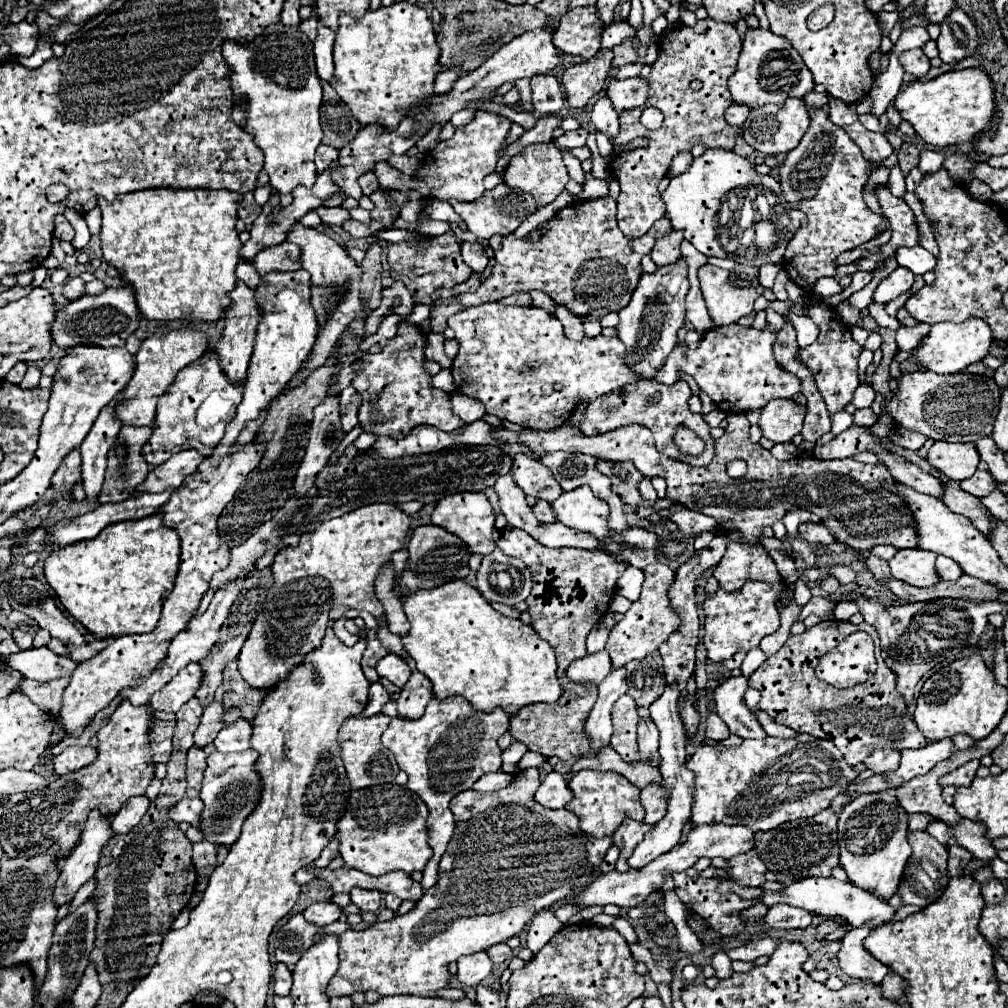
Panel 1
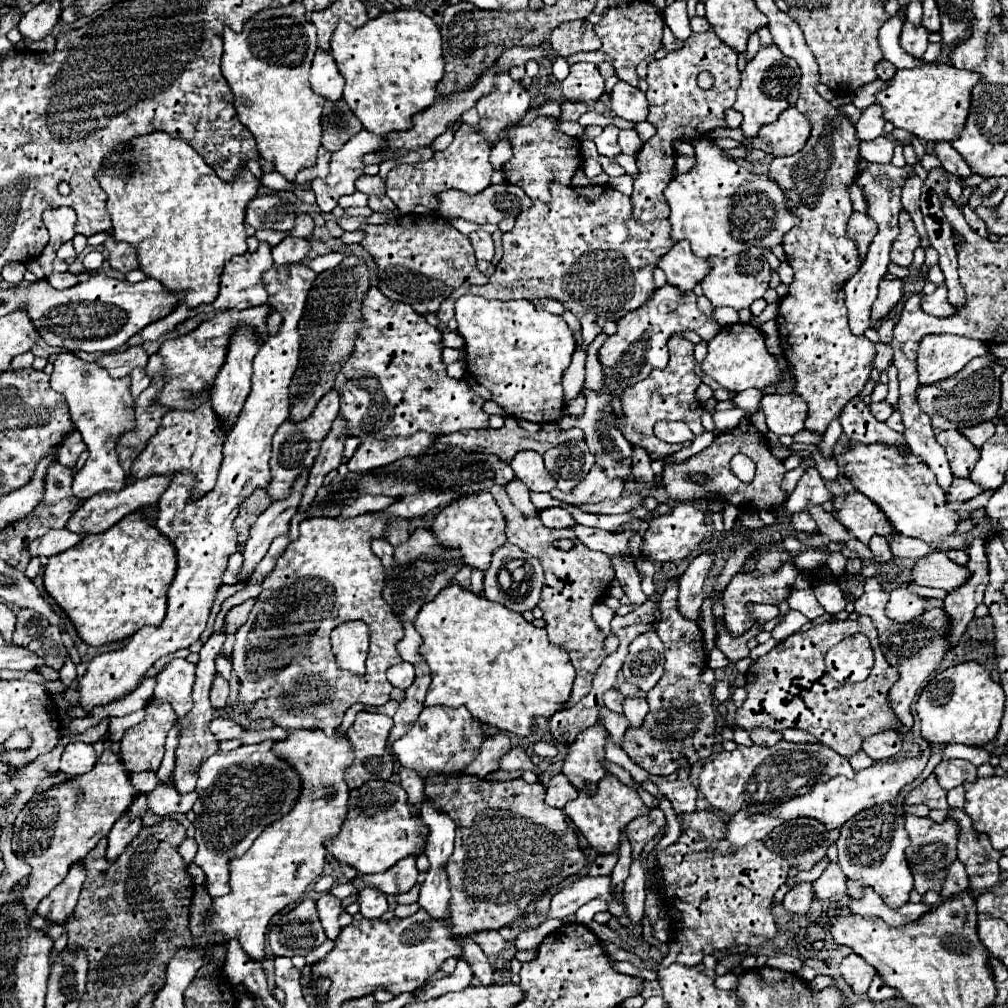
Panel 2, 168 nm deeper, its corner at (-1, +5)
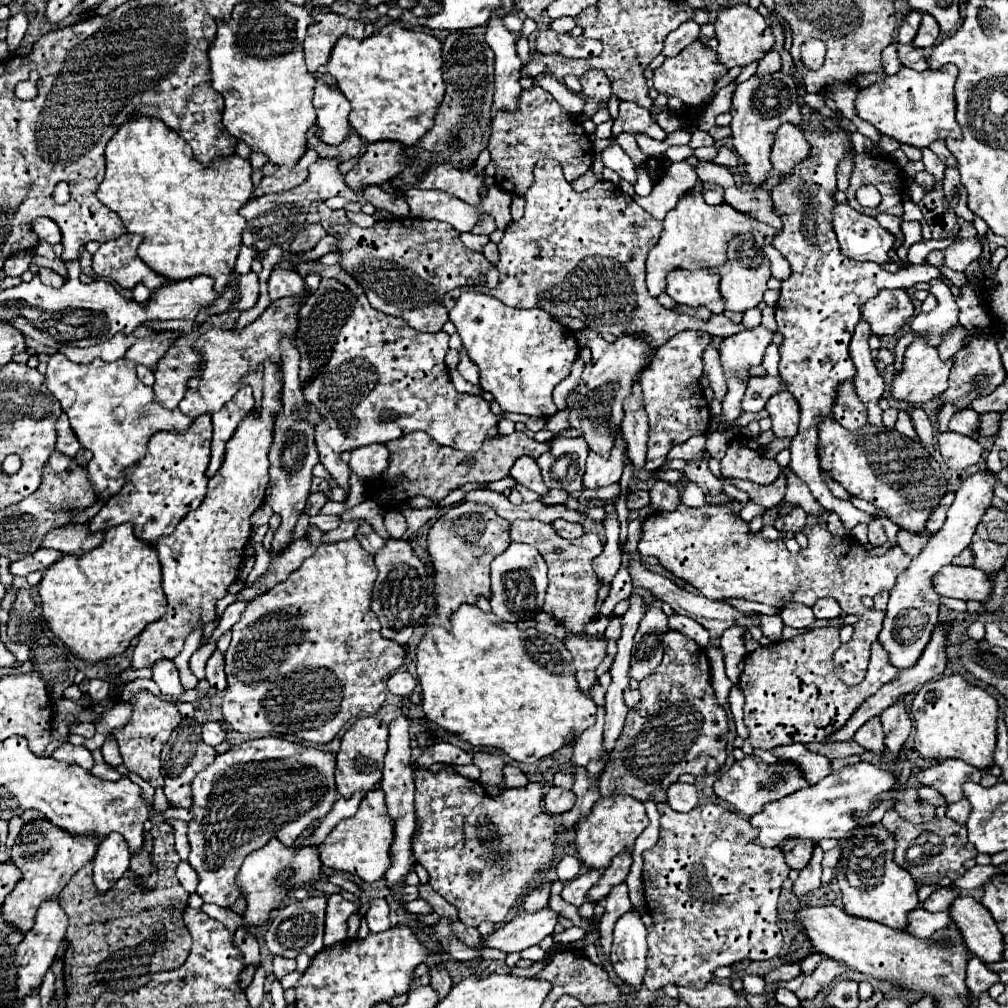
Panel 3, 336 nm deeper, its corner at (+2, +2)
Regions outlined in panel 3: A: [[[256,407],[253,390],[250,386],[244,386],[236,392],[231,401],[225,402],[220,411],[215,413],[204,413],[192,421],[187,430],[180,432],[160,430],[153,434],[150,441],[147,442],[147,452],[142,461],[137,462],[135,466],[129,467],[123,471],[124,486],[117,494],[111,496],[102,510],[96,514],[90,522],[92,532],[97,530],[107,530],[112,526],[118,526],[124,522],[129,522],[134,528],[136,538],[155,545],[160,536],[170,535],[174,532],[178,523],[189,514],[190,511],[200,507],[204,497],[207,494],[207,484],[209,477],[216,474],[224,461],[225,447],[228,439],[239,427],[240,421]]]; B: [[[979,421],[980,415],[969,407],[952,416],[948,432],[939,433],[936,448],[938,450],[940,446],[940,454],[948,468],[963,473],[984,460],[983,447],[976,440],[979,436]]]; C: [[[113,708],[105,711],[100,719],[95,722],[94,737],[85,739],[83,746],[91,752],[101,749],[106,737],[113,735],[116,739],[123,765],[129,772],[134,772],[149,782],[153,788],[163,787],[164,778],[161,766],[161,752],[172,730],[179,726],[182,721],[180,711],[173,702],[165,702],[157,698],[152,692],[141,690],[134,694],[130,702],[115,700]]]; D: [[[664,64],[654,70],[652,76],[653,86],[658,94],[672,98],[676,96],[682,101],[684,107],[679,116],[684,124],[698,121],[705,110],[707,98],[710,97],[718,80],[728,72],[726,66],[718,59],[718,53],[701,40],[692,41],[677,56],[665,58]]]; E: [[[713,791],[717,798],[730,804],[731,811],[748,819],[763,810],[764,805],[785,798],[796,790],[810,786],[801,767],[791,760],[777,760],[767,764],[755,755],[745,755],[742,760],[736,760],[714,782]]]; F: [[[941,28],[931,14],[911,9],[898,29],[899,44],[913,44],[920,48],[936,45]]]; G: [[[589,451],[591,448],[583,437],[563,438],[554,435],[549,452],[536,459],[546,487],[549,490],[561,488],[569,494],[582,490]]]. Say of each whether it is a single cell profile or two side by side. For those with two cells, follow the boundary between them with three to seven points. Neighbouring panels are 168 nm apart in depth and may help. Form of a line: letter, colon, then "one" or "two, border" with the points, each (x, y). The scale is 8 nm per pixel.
A: two, border (211, 413), (212, 435), (206, 471), (209, 476)
B: two, border (949, 431), (970, 435), (975, 439)
C: two, border (130, 702), (132, 706), (131, 714), (126, 723), (119, 729), (116, 729), (113, 734)
D: one
E: one
F: two, border (922, 13), (918, 28), (912, 43)
G: one

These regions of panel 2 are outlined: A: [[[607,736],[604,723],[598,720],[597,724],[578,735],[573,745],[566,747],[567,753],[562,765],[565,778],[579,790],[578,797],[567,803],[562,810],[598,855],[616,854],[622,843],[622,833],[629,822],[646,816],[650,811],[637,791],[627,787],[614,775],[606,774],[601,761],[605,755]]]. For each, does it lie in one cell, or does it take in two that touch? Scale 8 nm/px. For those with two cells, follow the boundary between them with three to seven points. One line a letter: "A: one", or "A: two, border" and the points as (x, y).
A: two, border (605, 773), (598, 781), (592, 794), (586, 793), (581, 789), (579, 790)

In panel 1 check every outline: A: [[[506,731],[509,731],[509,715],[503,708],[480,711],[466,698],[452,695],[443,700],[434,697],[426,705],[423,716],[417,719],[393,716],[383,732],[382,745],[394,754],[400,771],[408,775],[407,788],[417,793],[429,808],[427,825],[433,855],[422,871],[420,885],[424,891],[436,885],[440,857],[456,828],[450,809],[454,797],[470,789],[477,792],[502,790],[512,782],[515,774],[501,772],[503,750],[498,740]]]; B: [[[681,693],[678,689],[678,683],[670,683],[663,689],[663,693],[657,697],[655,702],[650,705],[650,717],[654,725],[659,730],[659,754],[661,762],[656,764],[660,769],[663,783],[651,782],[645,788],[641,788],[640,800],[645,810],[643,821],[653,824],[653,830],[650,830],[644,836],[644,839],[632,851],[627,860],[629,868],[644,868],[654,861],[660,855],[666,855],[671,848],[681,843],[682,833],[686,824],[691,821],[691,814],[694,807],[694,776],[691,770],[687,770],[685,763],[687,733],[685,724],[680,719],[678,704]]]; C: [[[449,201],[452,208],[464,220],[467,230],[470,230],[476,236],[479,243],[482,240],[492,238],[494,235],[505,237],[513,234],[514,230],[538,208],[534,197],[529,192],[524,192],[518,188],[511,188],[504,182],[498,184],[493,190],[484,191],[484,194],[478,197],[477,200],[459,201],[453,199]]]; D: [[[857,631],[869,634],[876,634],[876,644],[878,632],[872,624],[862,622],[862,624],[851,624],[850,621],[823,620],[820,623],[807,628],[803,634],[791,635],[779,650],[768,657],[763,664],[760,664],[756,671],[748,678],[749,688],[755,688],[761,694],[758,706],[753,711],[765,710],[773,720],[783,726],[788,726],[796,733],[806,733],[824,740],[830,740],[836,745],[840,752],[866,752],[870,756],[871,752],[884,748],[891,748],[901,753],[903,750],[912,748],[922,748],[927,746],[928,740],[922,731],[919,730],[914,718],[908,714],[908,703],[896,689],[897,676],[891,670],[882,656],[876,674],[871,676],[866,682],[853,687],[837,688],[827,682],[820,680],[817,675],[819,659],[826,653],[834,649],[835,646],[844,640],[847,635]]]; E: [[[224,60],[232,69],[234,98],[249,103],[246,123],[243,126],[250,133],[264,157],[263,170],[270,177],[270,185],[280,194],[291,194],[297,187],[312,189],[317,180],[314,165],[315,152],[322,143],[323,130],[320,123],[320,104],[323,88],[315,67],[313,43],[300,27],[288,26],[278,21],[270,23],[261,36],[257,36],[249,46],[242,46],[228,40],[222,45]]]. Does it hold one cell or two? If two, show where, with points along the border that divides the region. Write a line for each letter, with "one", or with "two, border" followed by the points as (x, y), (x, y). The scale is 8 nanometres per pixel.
A: two, border (500, 771), (487, 771), (471, 786), (472, 788)
B: two, border (664, 782), (664, 785), (669, 790), (667, 807), (665, 813), (655, 825)
C: one
D: one
E: one

